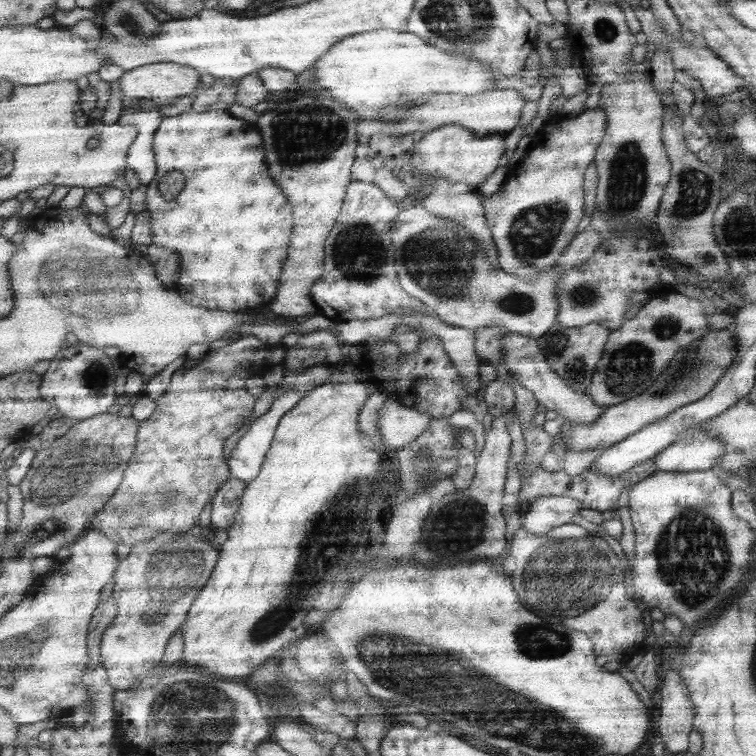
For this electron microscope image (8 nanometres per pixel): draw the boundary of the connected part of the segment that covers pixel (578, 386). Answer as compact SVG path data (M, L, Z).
M553 324L547 330L547 334L543 334L537 340L537 346L539 346L543 358L547 360L547 364L551 366L551 370L557 376L561 376L571 388L575 388L577 392L583 394L585 388L591 384L591 376L603 354L609 334L611 334L611 328L605 328L601 324L587 324L587 326L579 326L579 328L565 328L561 324Z

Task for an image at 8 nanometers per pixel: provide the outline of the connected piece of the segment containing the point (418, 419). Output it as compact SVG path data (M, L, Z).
M393 398L385 402L385 408L381 410L381 416L379 416L379 428L385 438L387 452L401 450L411 442L419 440L421 436L425 436L431 424L433 424L433 418L429 414L407 408Z

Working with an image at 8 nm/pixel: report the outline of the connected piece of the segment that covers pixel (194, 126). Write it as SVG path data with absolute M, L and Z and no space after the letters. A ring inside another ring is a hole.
M189 110L165 118L157 130L155 154L159 172L147 192L147 212L153 218L153 246L175 250L181 256L183 268L177 282L193 306L245 314L249 308L255 312L269 306L281 290L281 272L289 256L293 232L293 206L271 176L261 134L251 122L235 118L225 110ZM167 172L181 172L187 178L183 192L171 202L159 192L159 180Z

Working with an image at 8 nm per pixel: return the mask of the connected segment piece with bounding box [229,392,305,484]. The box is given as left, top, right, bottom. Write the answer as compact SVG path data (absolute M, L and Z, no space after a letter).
M301 392L285 394L273 402L265 416L257 418L251 424L249 432L237 442L237 448L229 458L233 480L243 480L249 484L261 474L283 416L287 416L303 398L305 396Z

